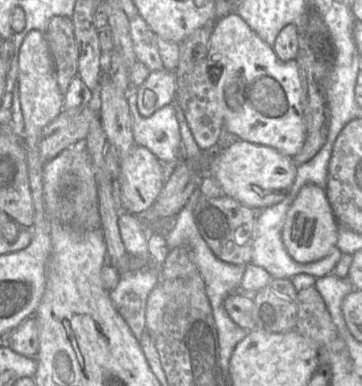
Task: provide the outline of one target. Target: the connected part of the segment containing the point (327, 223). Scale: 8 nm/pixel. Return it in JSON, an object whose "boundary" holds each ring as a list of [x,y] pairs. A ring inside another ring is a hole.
{"boundary":[[[305,184],[287,212],[282,229],[283,244],[289,255],[300,263],[310,263],[325,257],[336,246],[339,223],[332,211],[324,188]]]}

